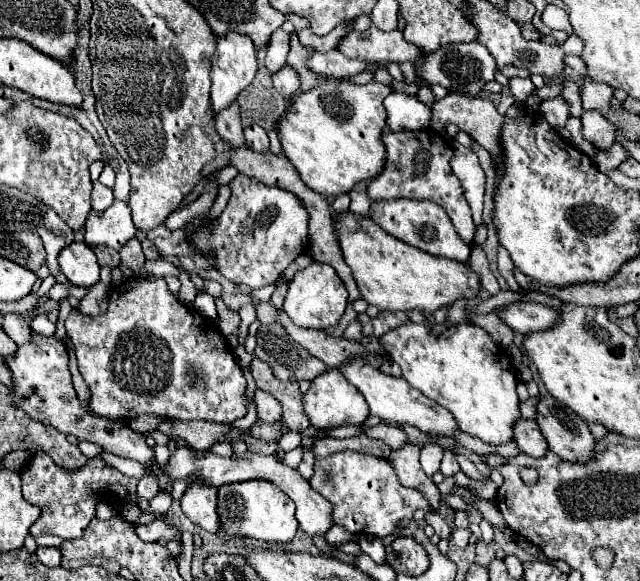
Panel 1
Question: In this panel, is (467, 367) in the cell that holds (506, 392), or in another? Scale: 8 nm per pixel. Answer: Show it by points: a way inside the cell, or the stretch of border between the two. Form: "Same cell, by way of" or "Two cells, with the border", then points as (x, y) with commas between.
Same cell, by way of (505, 393)

